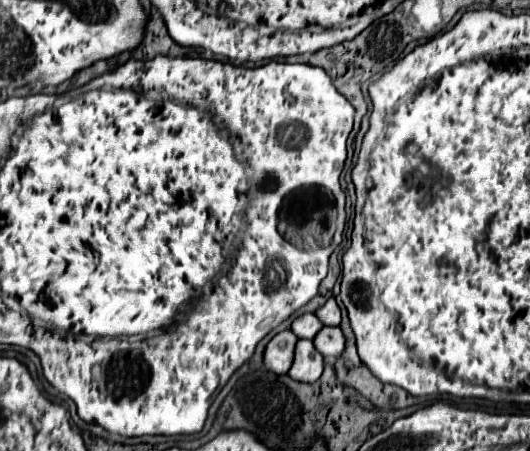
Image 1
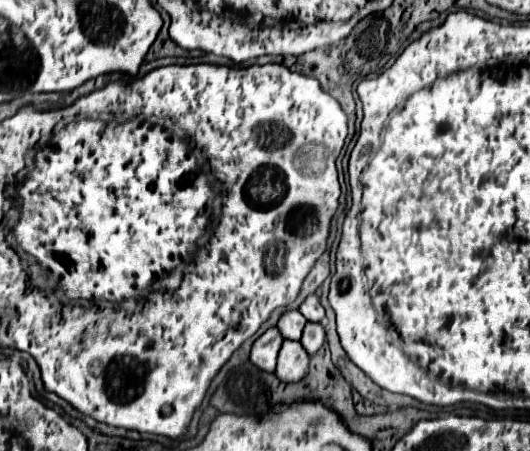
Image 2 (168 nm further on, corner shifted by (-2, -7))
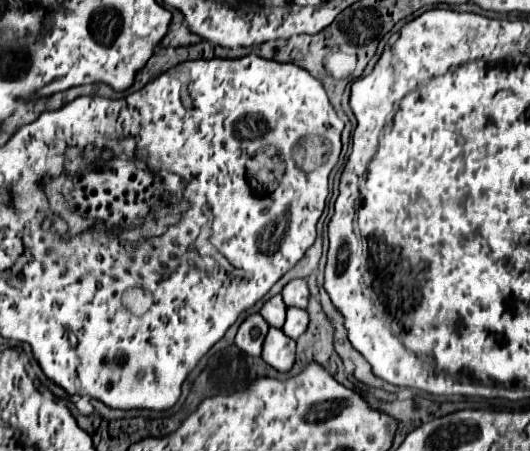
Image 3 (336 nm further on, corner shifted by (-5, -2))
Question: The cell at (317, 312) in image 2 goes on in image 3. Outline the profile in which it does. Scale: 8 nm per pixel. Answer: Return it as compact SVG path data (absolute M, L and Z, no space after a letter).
M291 280L283 292L281 292L283 300L287 306L295 306L295 308L307 308L309 306L309 288L307 288L307 280Z

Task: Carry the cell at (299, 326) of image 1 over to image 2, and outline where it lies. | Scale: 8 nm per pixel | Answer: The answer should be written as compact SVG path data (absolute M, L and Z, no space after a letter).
M286 311L282 313L282 317L278 319L276 327L280 329L280 335L284 339L292 339L292 341L298 341L300 339L300 329L304 327L306 319L304 315L300 315L298 311Z

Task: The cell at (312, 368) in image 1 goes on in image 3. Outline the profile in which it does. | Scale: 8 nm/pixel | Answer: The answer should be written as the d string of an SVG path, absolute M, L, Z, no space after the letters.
M269 328L261 358L277 372L289 372L295 364L295 340L287 338L279 328Z

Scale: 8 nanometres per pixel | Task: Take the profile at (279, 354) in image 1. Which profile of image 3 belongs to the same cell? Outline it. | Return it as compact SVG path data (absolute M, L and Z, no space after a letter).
M253 314L239 326L235 344L243 352L247 352L249 356L261 356L261 352L263 352L263 338L267 338L267 330L269 330L267 320L261 314Z

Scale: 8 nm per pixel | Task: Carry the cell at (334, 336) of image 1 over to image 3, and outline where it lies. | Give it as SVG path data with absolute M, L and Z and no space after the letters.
M287 308L287 320L283 326L283 332L297 340L301 334L305 334L309 328L309 312L301 308Z

